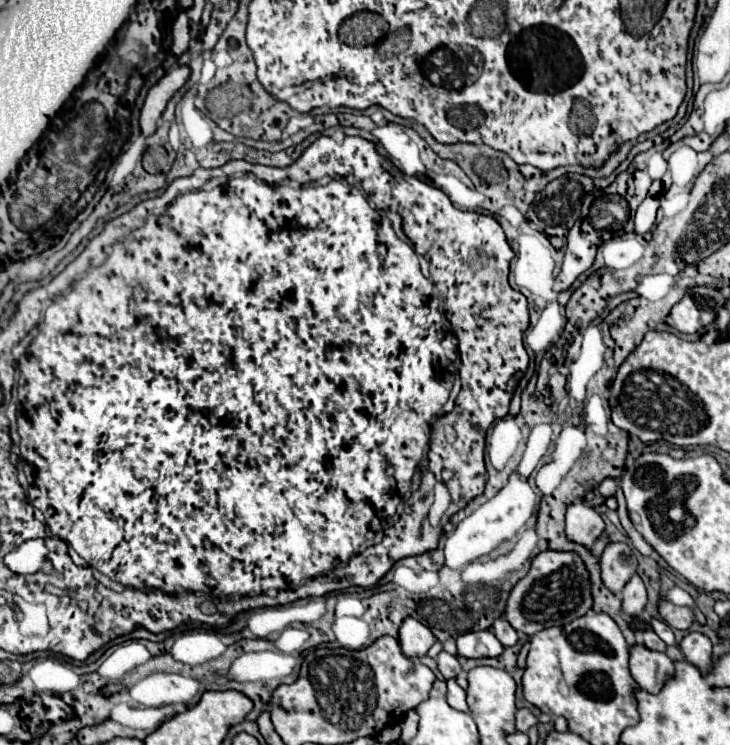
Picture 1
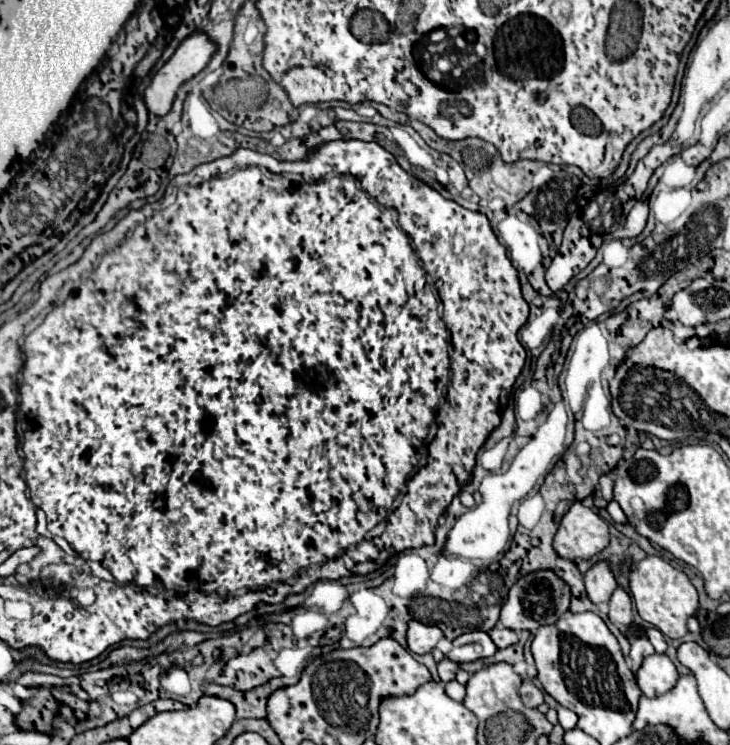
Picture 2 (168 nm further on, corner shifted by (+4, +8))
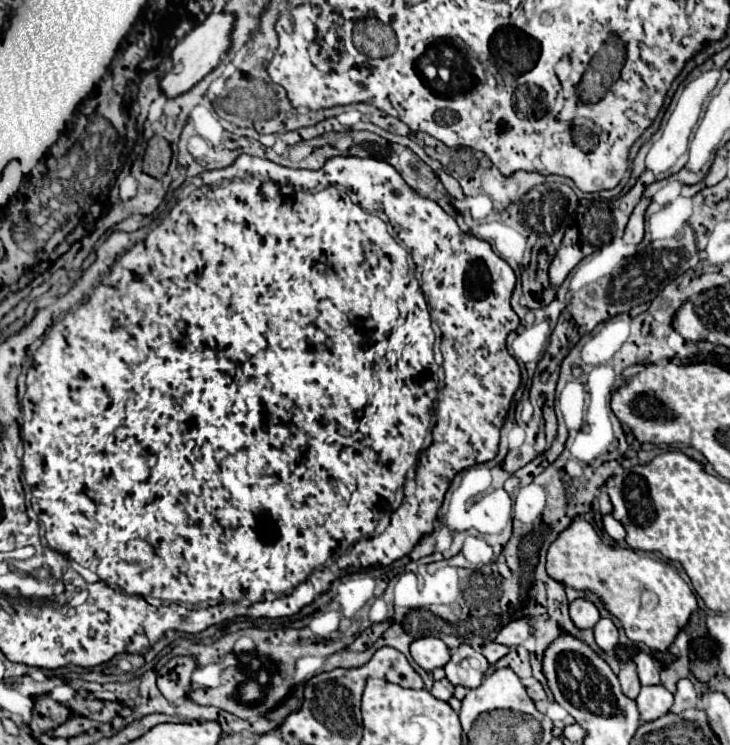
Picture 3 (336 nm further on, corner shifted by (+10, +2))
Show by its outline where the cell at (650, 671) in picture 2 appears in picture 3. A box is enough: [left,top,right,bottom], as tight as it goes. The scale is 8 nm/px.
[637,685,673,723]

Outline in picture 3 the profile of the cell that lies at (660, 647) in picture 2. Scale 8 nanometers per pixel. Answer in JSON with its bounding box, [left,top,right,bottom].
[635,651,661,685]

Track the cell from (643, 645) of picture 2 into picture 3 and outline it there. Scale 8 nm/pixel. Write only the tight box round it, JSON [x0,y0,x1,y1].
[619,661,641,699]

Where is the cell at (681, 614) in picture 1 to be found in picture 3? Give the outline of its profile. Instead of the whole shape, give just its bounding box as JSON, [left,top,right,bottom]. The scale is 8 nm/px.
[547,517,697,651]

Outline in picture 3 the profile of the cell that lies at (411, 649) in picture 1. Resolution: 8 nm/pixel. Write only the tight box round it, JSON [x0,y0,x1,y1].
[411,637,451,671]

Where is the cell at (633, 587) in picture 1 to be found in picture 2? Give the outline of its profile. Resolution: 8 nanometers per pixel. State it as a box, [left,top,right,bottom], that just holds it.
[609,587,633,627]

